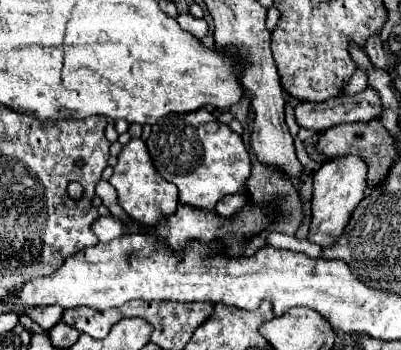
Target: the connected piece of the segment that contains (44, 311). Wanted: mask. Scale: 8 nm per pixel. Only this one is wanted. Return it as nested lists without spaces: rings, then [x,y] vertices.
[[[50,305],[46,306],[46,308],[26,308],[26,310],[22,310],[22,316],[32,318],[34,322],[40,324],[40,328],[46,328],[46,330],[50,330],[54,324],[58,324],[60,318],[62,318],[62,314],[64,314],[64,310],[60,310],[60,306],[58,305]]]

